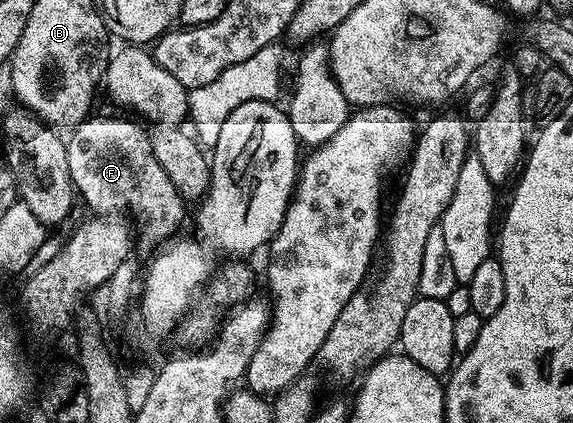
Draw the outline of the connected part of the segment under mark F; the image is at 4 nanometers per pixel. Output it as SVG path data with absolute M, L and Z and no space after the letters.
M89 116L71 127L69 134L72 135L66 138L70 180L93 215L127 215L134 223L134 238L139 249L141 246L144 250L155 251L181 233L186 199L180 195L178 188L174 188L170 176L162 172L162 164L154 160L151 137L143 130L145 127L136 122Z

